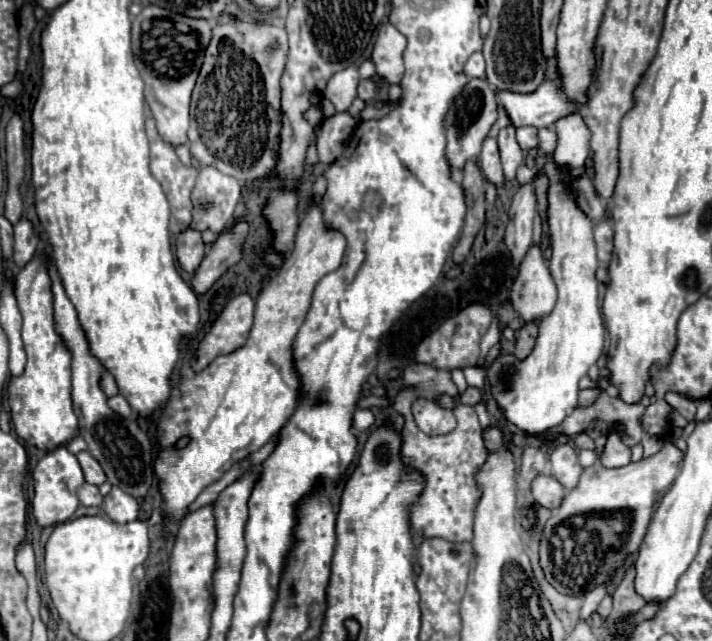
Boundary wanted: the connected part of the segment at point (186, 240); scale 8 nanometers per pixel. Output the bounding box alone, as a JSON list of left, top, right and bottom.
[176,228,206,274]

